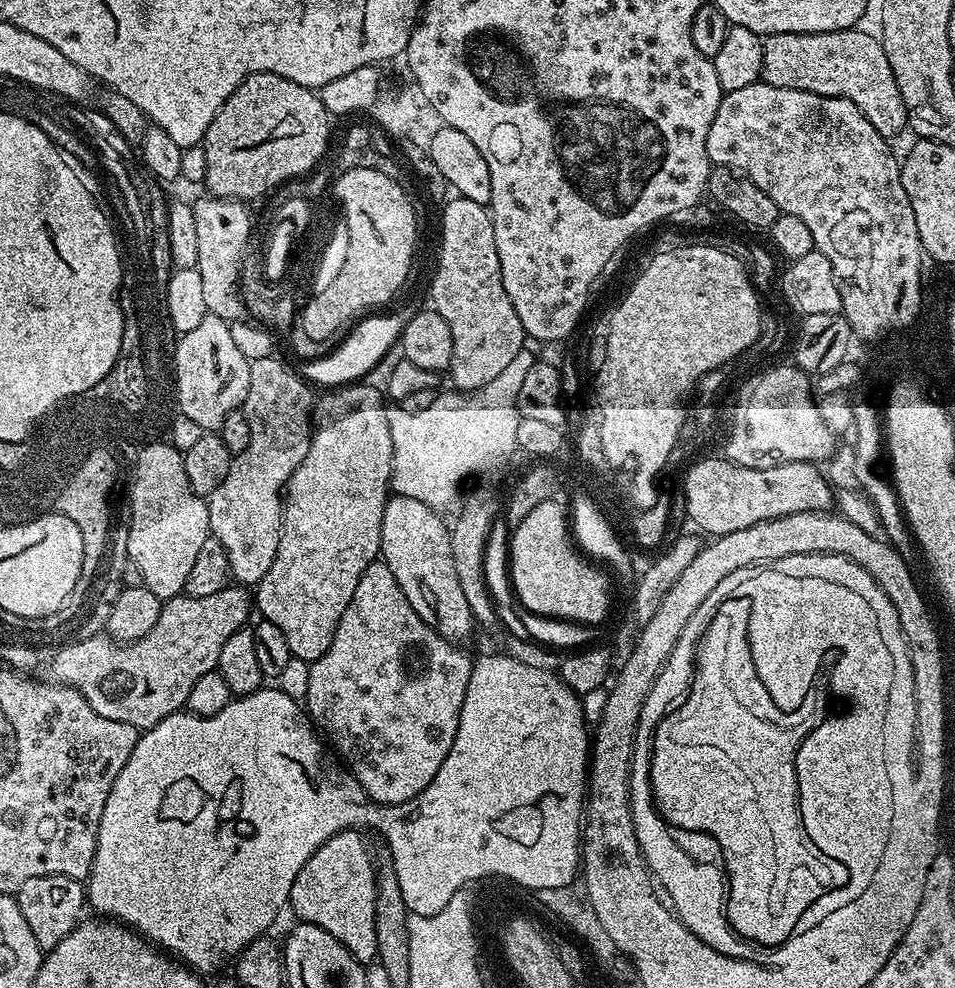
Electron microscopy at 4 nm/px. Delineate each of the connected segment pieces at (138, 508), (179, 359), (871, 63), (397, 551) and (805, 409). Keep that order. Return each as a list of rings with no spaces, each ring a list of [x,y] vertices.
[[[163,446],[143,452],[140,455],[140,468],[134,474],[134,494],[130,497],[128,559],[134,566],[138,566],[138,570],[142,570],[144,587],[161,602],[172,600],[183,593],[186,574],[190,574],[191,568],[194,567],[194,561],[198,559],[198,550],[202,550],[202,542],[210,539],[205,497],[194,494],[186,478],[184,460],[175,460],[174,456],[173,452],[168,452]]]
[[[207,316],[194,326],[194,330],[183,333],[176,341],[176,403],[186,418],[198,422],[205,430],[219,429],[224,416],[237,411],[246,398],[250,386],[250,362],[242,356],[231,334],[231,323],[217,316]]]
[[[847,28],[841,32],[783,32],[782,34],[774,34],[764,40],[764,53],[762,54],[762,80],[763,83],[770,86],[782,86],[783,88],[793,88],[794,90],[806,90],[814,94],[822,94],[823,96],[841,96],[850,102],[854,102],[854,106],[858,106],[858,110],[862,110],[862,114],[870,122],[870,126],[874,126],[874,130],[878,130],[878,134],[882,134],[886,138],[892,136],[900,136],[906,132],[908,128],[908,111],[902,102],[902,94],[898,90],[898,82],[894,78],[894,70],[890,70],[890,62],[886,58],[886,50],[883,43],[875,35],[872,36],[868,32],[860,32],[856,28]]]
[[[389,495],[382,514],[380,556],[382,563],[390,566],[402,594],[406,594],[406,602],[414,606],[414,614],[442,639],[464,642],[460,640],[471,634],[474,621],[454,570],[450,528],[440,516],[437,509],[418,502],[418,498]]]
[[[788,362],[762,373],[757,380],[745,382],[723,455],[738,466],[769,468],[786,462],[827,461],[837,444],[837,437],[822,422],[809,373]]]

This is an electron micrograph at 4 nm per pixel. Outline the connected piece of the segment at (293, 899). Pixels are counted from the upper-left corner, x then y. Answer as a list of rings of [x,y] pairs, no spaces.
[[[349,830],[334,834],[326,842],[322,842],[322,846],[318,846],[318,850],[314,850],[314,854],[310,854],[306,866],[302,866],[302,870],[298,870],[298,878],[294,878],[294,886],[290,886],[288,903],[290,912],[297,916],[295,918],[297,921],[313,924],[326,930],[326,934],[338,938],[338,942],[342,942],[342,946],[346,946],[350,950],[350,954],[355,960],[368,966],[377,959],[375,896],[378,870],[372,865],[372,856],[368,853],[367,842],[360,836],[363,835],[359,831]]]

